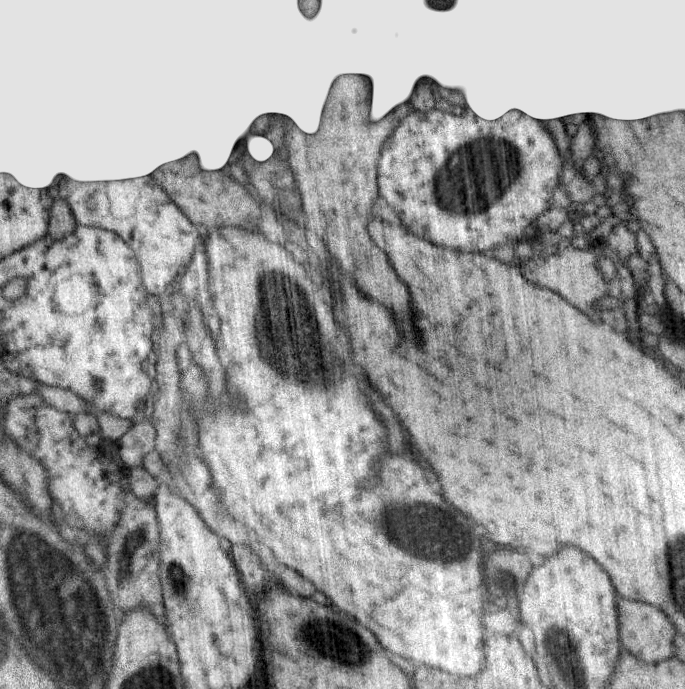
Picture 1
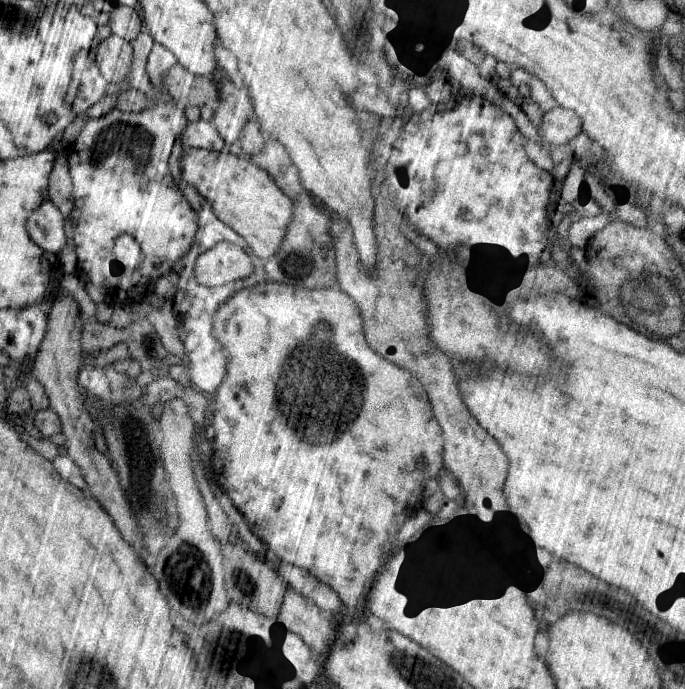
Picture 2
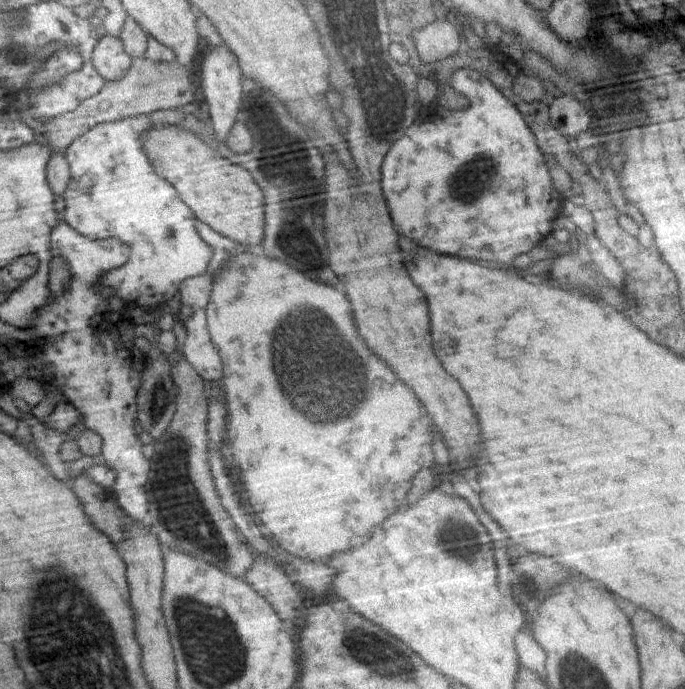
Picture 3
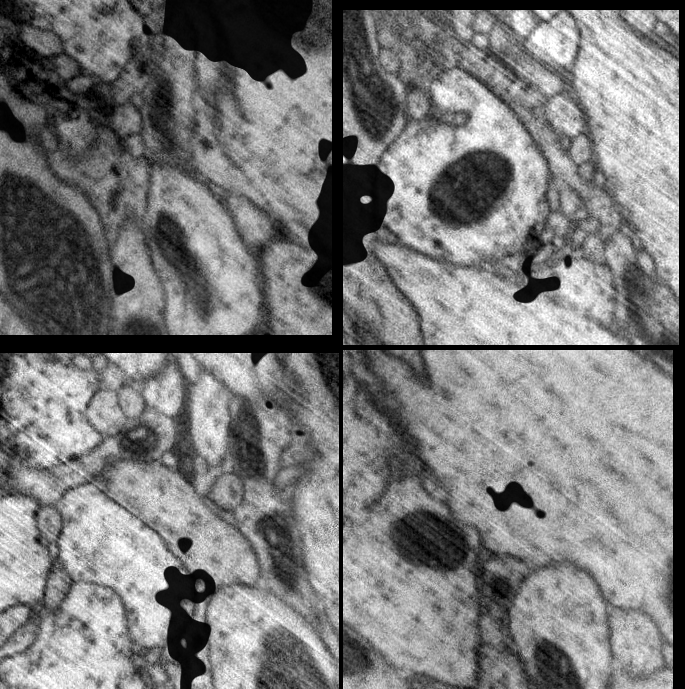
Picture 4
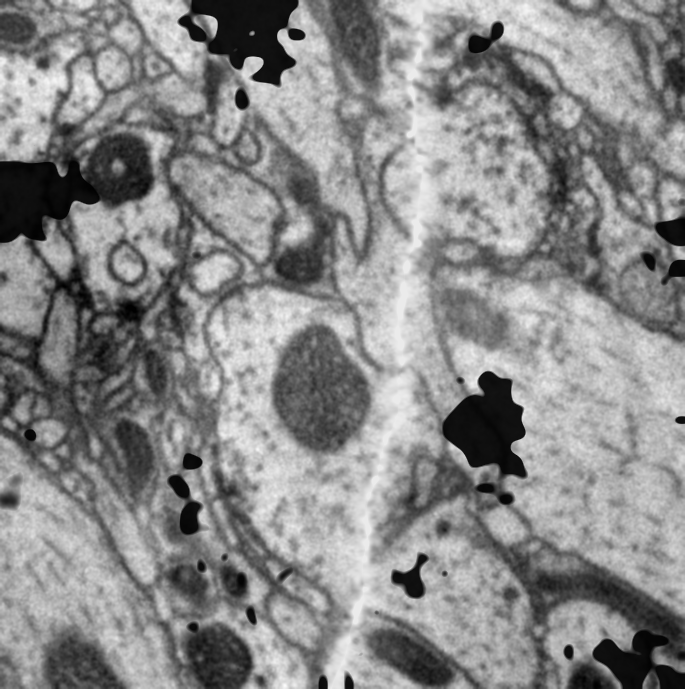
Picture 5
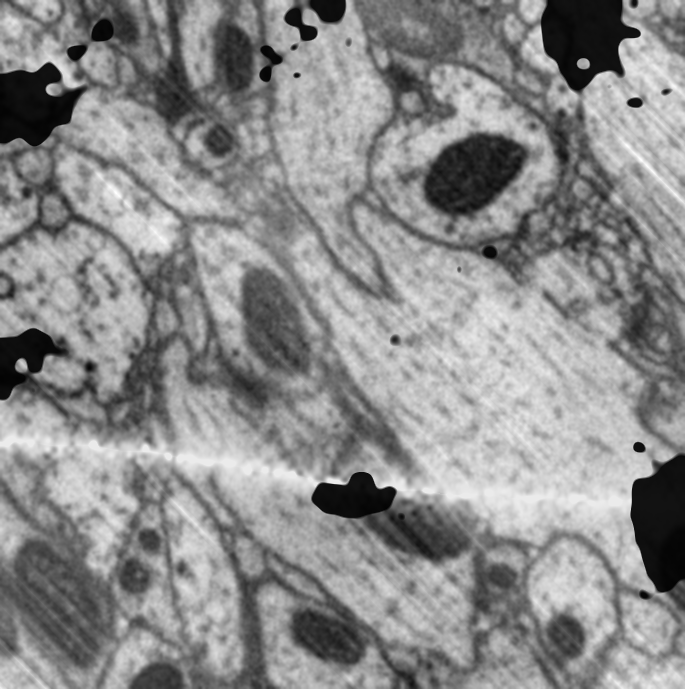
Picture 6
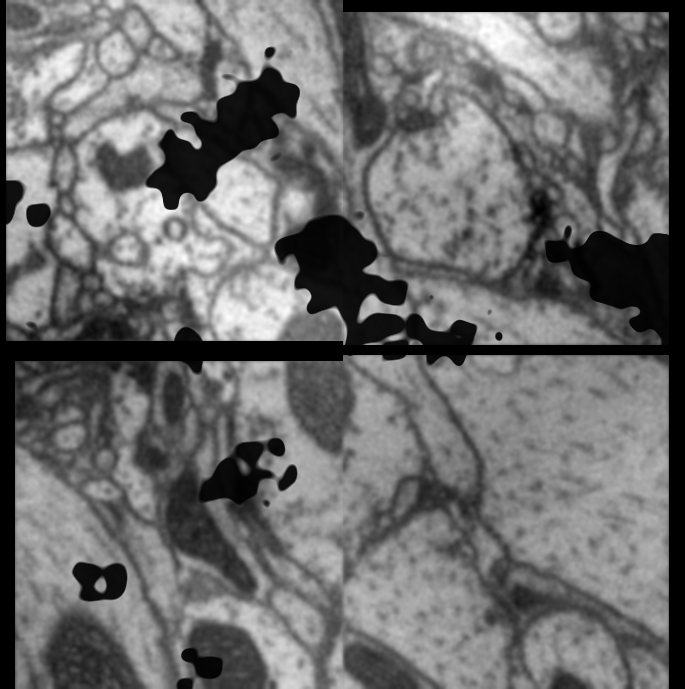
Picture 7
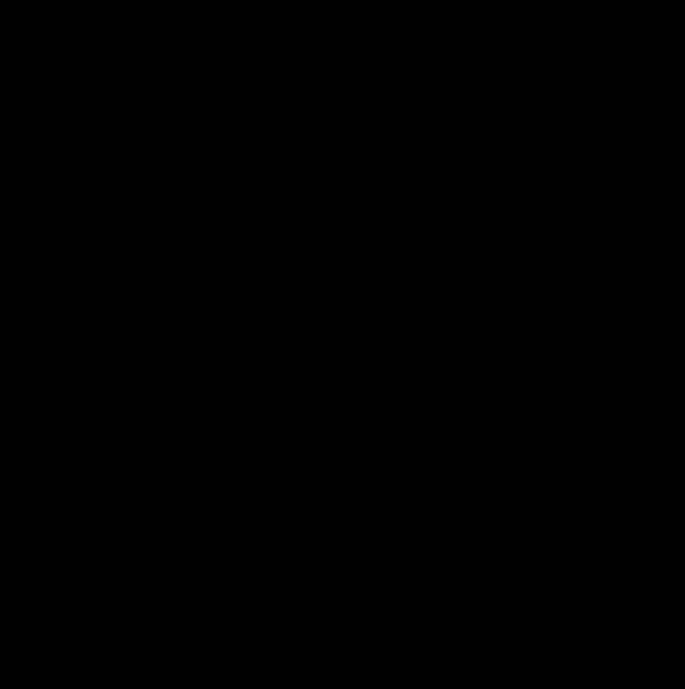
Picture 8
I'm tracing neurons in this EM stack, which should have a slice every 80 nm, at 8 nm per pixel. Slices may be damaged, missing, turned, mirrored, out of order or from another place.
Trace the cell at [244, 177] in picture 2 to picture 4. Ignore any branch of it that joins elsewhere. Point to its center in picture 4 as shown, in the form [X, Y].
[213, 551]

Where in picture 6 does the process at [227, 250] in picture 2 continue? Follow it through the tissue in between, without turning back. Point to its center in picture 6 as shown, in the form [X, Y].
[98, 193]

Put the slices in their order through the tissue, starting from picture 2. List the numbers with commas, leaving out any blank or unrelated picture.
2, 5, 7, 3, 4, 1, 6

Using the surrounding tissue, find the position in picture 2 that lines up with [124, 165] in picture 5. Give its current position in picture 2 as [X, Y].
[125, 155]

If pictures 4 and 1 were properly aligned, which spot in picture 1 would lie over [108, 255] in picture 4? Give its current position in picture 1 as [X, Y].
[119, 610]

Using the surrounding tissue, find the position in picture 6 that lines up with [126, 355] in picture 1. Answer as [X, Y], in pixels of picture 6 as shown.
[119, 355]

